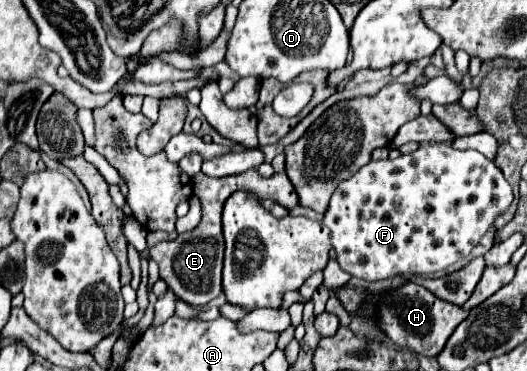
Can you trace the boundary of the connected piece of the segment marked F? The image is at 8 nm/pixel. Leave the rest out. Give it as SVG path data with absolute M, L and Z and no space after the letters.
M421 144L415 152L405 156L371 160L349 180L341 182L331 198L323 224L331 230L339 266L355 278L377 282L397 274L429 276L449 266L455 272L471 262L485 232L511 202L511 186L493 160L487 160L475 150L455 150L451 144Z

